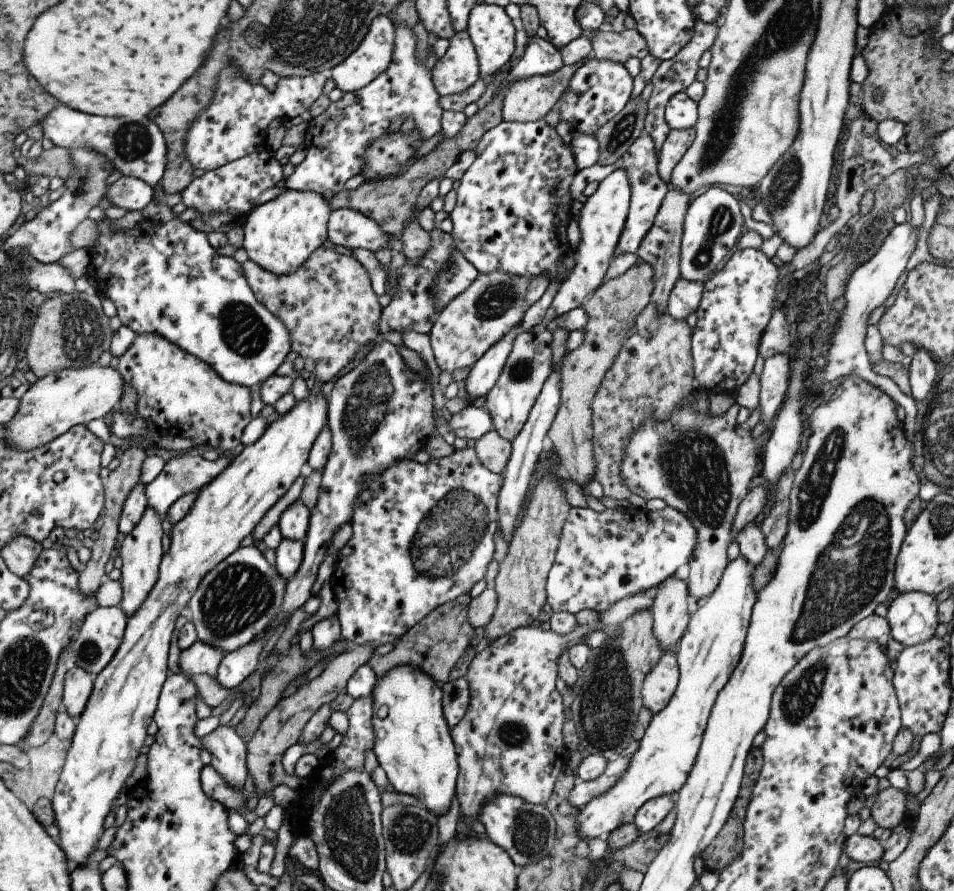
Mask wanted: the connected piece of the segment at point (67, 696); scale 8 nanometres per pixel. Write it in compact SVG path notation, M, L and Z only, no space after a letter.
M73 667L64 675L61 709L70 717L80 716L89 699L93 680L81 668Z

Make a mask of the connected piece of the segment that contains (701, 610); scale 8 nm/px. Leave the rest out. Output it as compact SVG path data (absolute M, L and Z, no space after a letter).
M739 554L735 560L731 560L725 566L713 593L699 603L697 610L689 616L685 633L674 654L678 667L675 693L667 705L652 716L643 737L639 740L639 748L631 756L627 769L617 783L607 792L593 798L588 804L578 809L576 829L579 839L587 841L600 836L606 837L612 830L631 820L647 800L660 795L675 795L681 789L697 755L706 721L717 694L723 689L740 660L755 600L752 566Z

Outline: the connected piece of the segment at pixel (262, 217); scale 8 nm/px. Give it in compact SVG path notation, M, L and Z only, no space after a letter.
M285 188L273 200L269 200L245 217L242 224L243 229L243 250L247 253L247 259L257 264L258 268L269 272L271 275L281 277L296 272L307 260L308 257L326 240L327 218L331 210L327 202L318 193L310 191L291 191Z

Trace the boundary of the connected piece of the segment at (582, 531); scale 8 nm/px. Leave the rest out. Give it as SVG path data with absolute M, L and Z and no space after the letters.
M629 505L613 510L605 509L601 513L588 507L571 507L561 528L554 560L546 577L546 603L553 613L564 611L575 615L582 609L589 609L599 614L617 600L655 588L671 577L679 566L691 559L696 543L695 528L681 512L672 507L649 512Z

